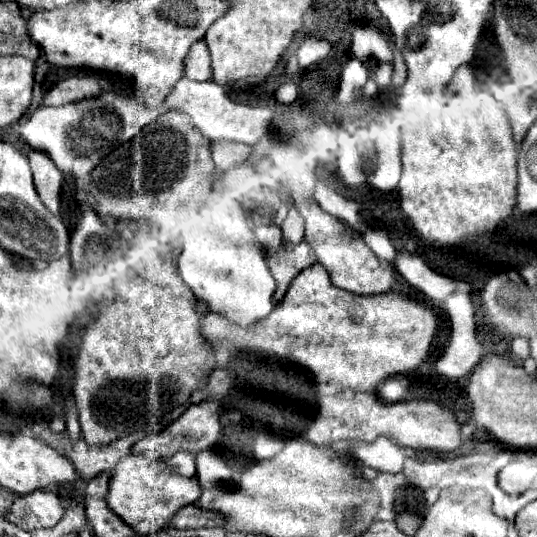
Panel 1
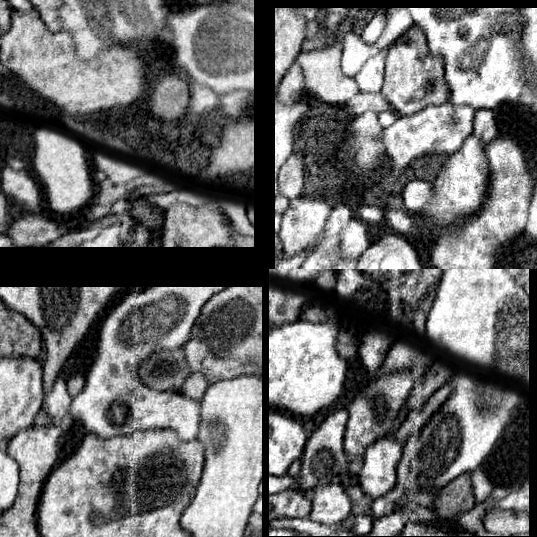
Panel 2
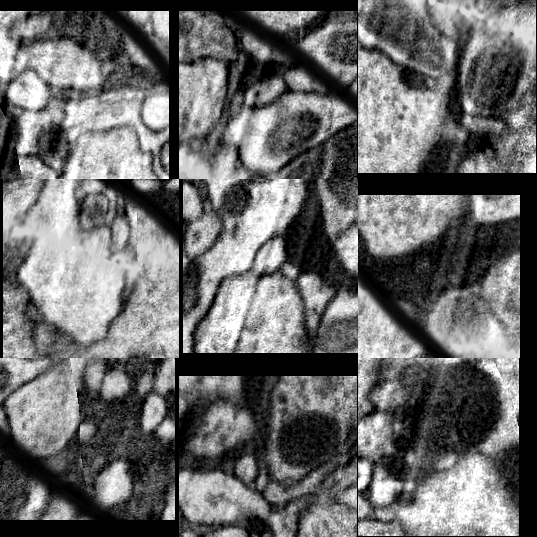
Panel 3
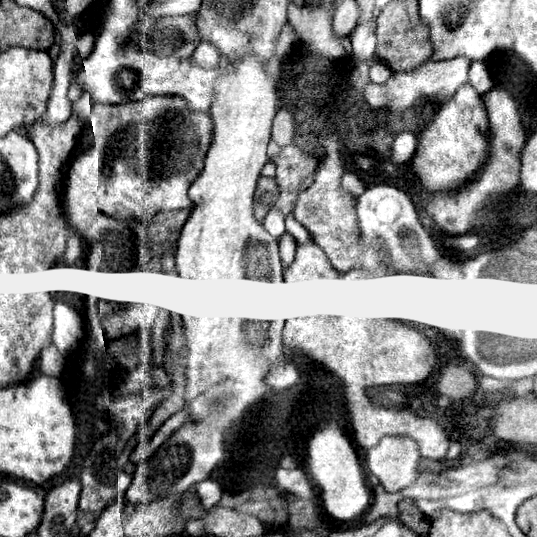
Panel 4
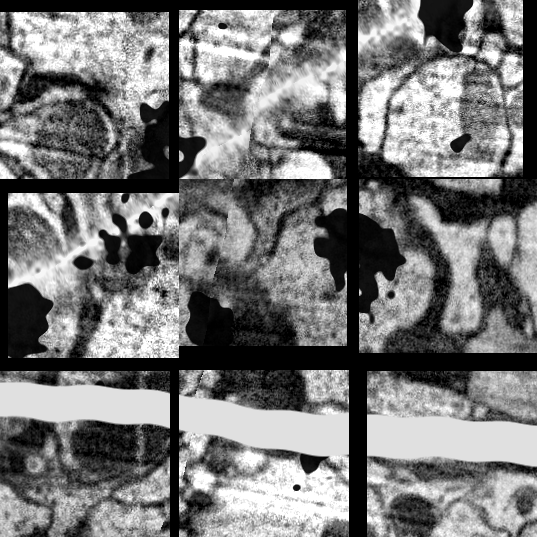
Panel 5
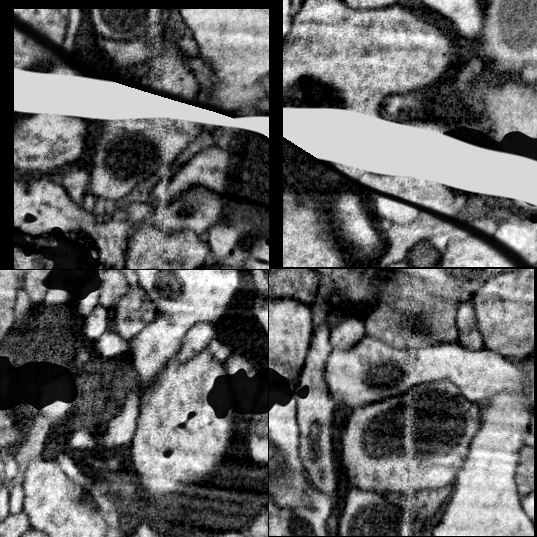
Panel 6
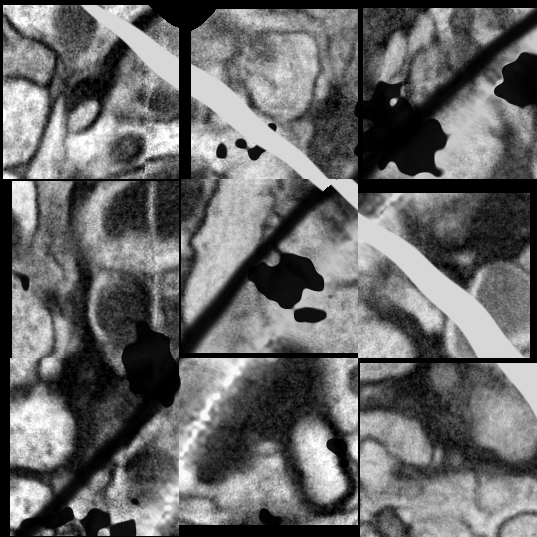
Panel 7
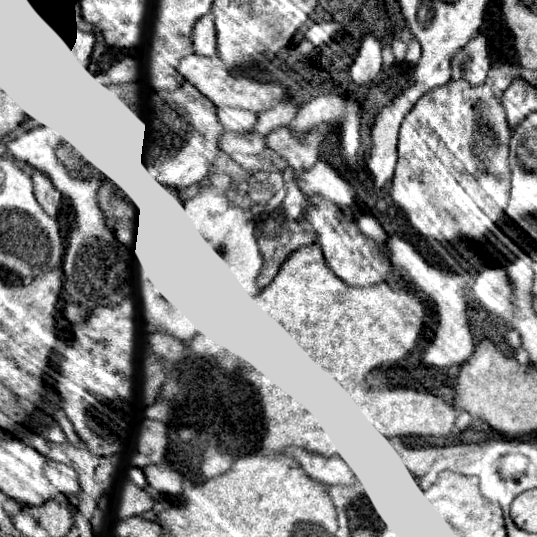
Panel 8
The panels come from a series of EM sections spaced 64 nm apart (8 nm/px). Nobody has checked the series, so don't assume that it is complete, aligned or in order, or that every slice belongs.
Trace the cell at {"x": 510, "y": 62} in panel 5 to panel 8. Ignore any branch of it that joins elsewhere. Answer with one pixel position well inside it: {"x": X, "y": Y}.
{"x": 520, "y": 100}

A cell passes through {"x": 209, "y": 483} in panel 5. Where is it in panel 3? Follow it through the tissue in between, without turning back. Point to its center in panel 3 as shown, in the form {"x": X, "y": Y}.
{"x": 384, "y": 490}

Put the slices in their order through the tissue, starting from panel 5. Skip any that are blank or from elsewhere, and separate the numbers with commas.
5, 8, 1, 3, 6, 7, 4, 2

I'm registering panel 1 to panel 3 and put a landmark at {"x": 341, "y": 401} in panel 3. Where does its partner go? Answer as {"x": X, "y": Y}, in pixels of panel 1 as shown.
{"x": 152, "y": 372}

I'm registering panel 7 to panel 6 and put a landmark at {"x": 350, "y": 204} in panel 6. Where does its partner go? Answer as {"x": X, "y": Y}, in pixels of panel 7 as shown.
{"x": 317, "y": 439}

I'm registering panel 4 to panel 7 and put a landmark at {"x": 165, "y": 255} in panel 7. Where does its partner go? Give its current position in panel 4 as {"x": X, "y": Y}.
{"x": 153, "y": 195}

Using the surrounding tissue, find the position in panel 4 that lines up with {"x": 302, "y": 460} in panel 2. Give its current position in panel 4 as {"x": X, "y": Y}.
{"x": 37, "y": 526}

